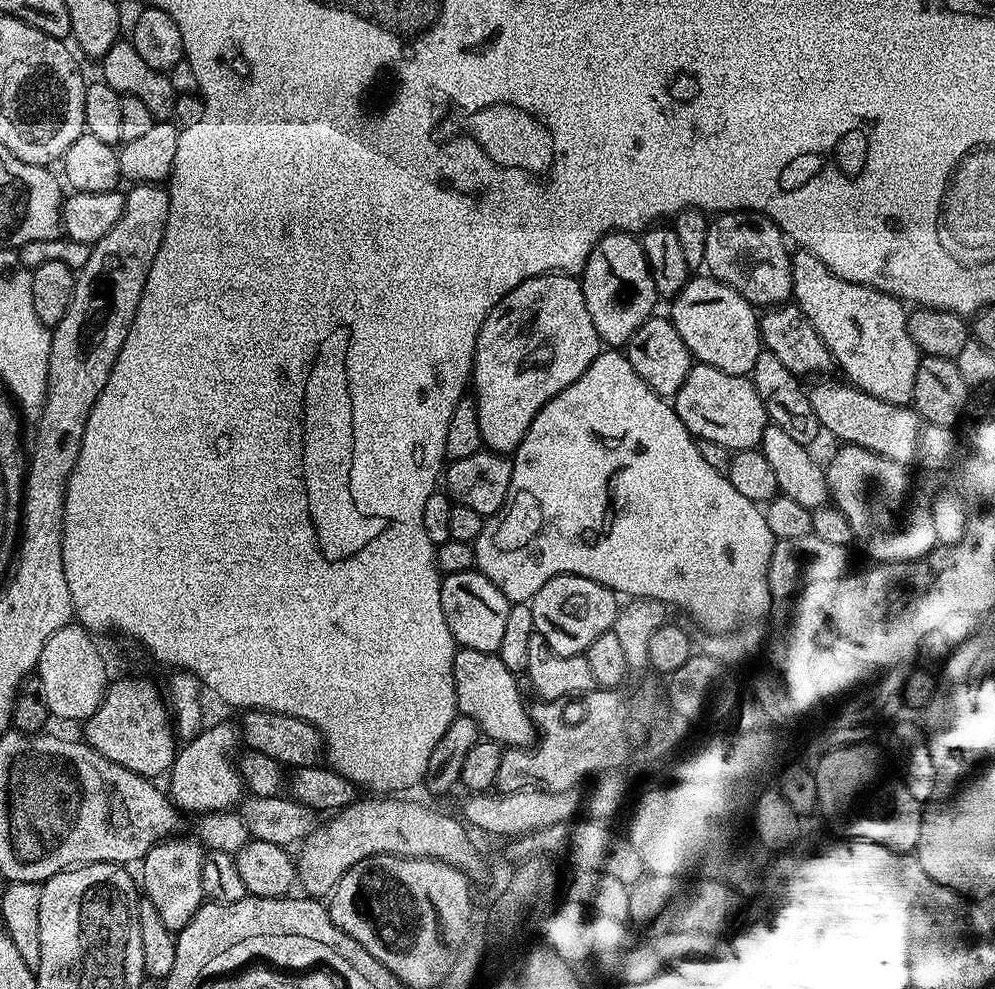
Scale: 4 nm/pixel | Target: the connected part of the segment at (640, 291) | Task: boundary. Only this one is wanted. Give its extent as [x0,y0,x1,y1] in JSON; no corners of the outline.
[580,232,657,346]

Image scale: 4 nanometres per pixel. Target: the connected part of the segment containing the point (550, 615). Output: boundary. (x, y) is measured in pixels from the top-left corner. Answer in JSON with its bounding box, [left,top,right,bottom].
[530,576,618,656]

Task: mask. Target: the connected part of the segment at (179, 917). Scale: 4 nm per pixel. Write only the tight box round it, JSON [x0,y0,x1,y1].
[138,836,206,934]

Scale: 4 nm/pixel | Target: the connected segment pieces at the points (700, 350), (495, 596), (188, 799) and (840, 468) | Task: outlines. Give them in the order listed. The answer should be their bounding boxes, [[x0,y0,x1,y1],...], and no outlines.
[[670,274,762,376],[440,572,510,653],[166,724,246,813],[826,443,937,562]]

